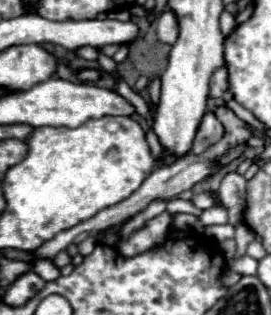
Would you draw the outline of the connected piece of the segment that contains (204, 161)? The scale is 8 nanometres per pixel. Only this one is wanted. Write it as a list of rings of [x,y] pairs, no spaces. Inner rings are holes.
[[[218,106],[218,108],[214,110],[214,116],[216,116],[216,118],[222,122],[222,126],[224,126],[224,136],[222,136],[222,140],[220,140],[218,144],[210,146],[210,148],[208,148],[204,154],[200,154],[200,156],[196,156],[196,154],[186,154],[186,156],[174,160],[172,164],[158,166],[158,168],[144,180],[144,184],[142,184],[132,196],[128,196],[126,200],[122,200],[122,202],[118,202],[118,204],[114,204],[114,206],[110,206],[110,208],[100,210],[100,212],[98,212],[96,216],[92,216],[90,220],[80,222],[78,226],[56,234],[50,242],[44,242],[34,254],[40,256],[40,258],[54,258],[58,252],[66,250],[68,244],[80,244],[80,242],[86,240],[88,236],[92,236],[92,234],[96,234],[96,232],[100,232],[100,230],[106,230],[106,228],[110,228],[110,226],[116,226],[116,224],[120,224],[120,222],[132,218],[134,214],[142,212],[142,210],[144,210],[150,202],[154,202],[154,200],[170,200],[170,198],[178,196],[180,192],[190,190],[194,184],[206,180],[208,176],[212,176],[212,174],[218,172],[220,168],[228,166],[232,160],[240,158],[240,156],[244,154],[244,150],[248,148],[248,140],[250,140],[250,136],[252,136],[250,126],[248,126],[246,122],[242,122],[228,106]]]

